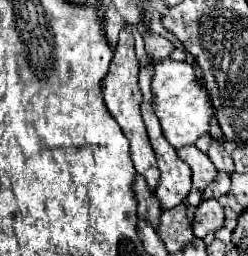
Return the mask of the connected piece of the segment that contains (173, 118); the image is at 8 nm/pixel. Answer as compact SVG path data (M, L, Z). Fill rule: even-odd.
M136 25L131 26L131 33L135 41L135 54L139 64L153 64L153 80L151 80L151 90L153 90L153 110L161 122L163 136L167 142L179 150L187 144L195 144L195 140L209 130L209 120L213 114L213 106L209 100L209 94L203 86L197 84L193 66L187 62L173 62L173 60L151 60L151 56L145 52L143 36Z

